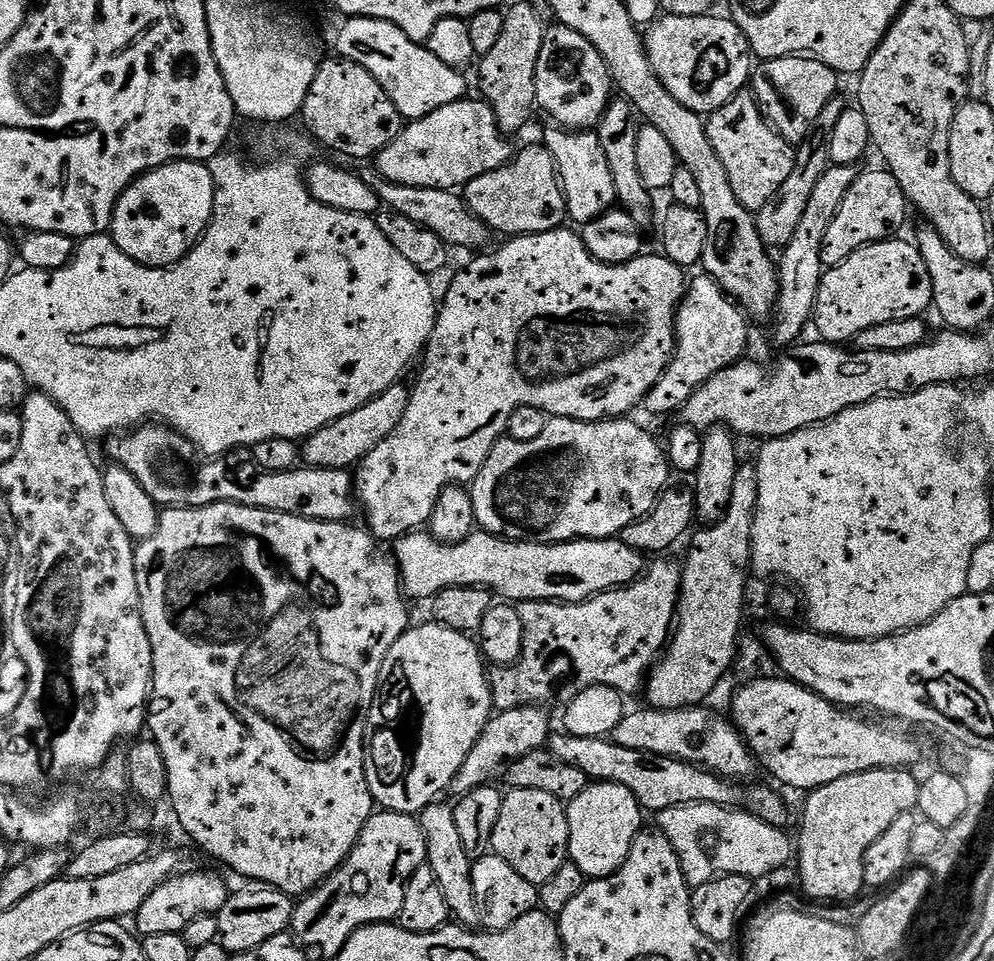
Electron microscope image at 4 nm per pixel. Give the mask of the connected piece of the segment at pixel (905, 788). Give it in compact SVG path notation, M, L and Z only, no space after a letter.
M875 768L826 786L811 789L804 804L804 821L798 836L800 884L811 900L843 902L857 899L865 891L864 855L891 824L920 803L921 781L902 768Z

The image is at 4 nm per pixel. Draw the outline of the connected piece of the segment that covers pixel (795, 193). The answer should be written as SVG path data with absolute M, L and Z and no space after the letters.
M837 98L826 102L822 114L818 114L816 127L808 133L808 139L802 141L796 148L796 161L794 170L790 170L790 178L786 178L786 182L782 182L782 190L778 190L778 194L774 194L774 198L770 198L770 202L766 202L766 206L762 206L760 211L755 213L756 229L765 248L783 250L790 242L790 238L794 238L794 233L798 230L798 221L806 210L806 202L810 202L810 194L814 194L814 186L818 186L818 178L822 178L822 174L830 166L828 143L830 134L838 118L842 118L846 107L845 101L842 100Z

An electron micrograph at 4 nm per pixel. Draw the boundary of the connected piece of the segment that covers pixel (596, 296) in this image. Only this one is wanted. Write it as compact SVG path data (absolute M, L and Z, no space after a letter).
M561 226L550 230L549 232L534 232L526 236L513 236L505 239L504 245L501 246L497 252L492 252L489 256L480 256L477 260L472 260L452 281L448 284L448 293L443 293L442 299L438 304L438 311L436 313L436 321L434 322L434 330L430 334L427 344L424 346L422 353L422 363L419 365L420 377L416 380L416 385L411 385L408 393L408 405L406 406L406 414L402 414L402 422L398 422L398 426L394 426L394 430L391 434L385 438L382 442L378 442L378 446L374 446L374 450L370 450L370 454L366 454L366 458L361 460L358 467L354 472L354 496L360 504L364 507L364 516L368 519L366 528L369 533L377 541L383 542L383 540L389 540L389 542L395 542L402 536L408 535L410 532L423 529L428 523L430 514L434 510L434 502L438 502L440 497L440 491L444 488L449 488L452 484L458 484L461 486L471 485L476 476L482 470L482 466L486 462L486 458L490 458L490 450L494 450L494 446L499 442L502 437L507 433L508 423L510 422L510 414L514 414L514 410L518 406L534 406L535 408L541 408L542 411L548 413L549 417L555 418L557 416L565 416L571 420L586 420L589 422L595 422L597 420L610 420L613 418L624 418L637 407L638 409L644 403L644 397L647 396L648 391L653 388L658 382L658 378L662 378L662 374L666 370L666 366L671 362L676 350L676 309L679 308L681 300L684 299L686 291L686 272L685 269L679 268L674 262L670 262L667 256L663 254L657 254L657 256L647 256L647 254L641 254L636 257L635 260L626 262L625 264L603 264L598 262L588 251L582 241L580 241L579 235L571 227Z

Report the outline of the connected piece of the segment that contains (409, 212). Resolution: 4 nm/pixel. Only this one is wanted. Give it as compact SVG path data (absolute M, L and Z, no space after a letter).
M386 179L375 181L376 193L380 195L380 203L387 211L397 212L410 222L418 222L418 226L426 226L426 230L434 230L442 242L456 248L480 248L490 237L490 229L468 209L463 195L447 188L415 188L405 184L392 184Z

